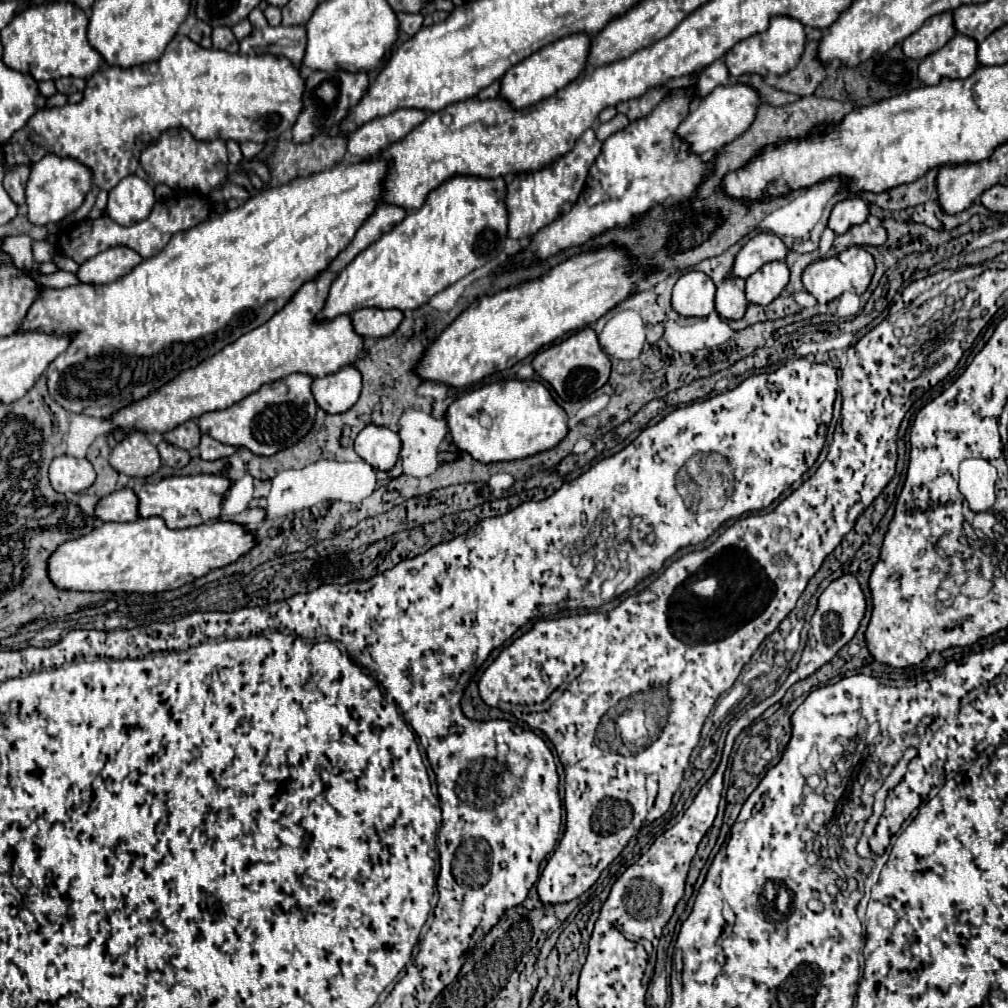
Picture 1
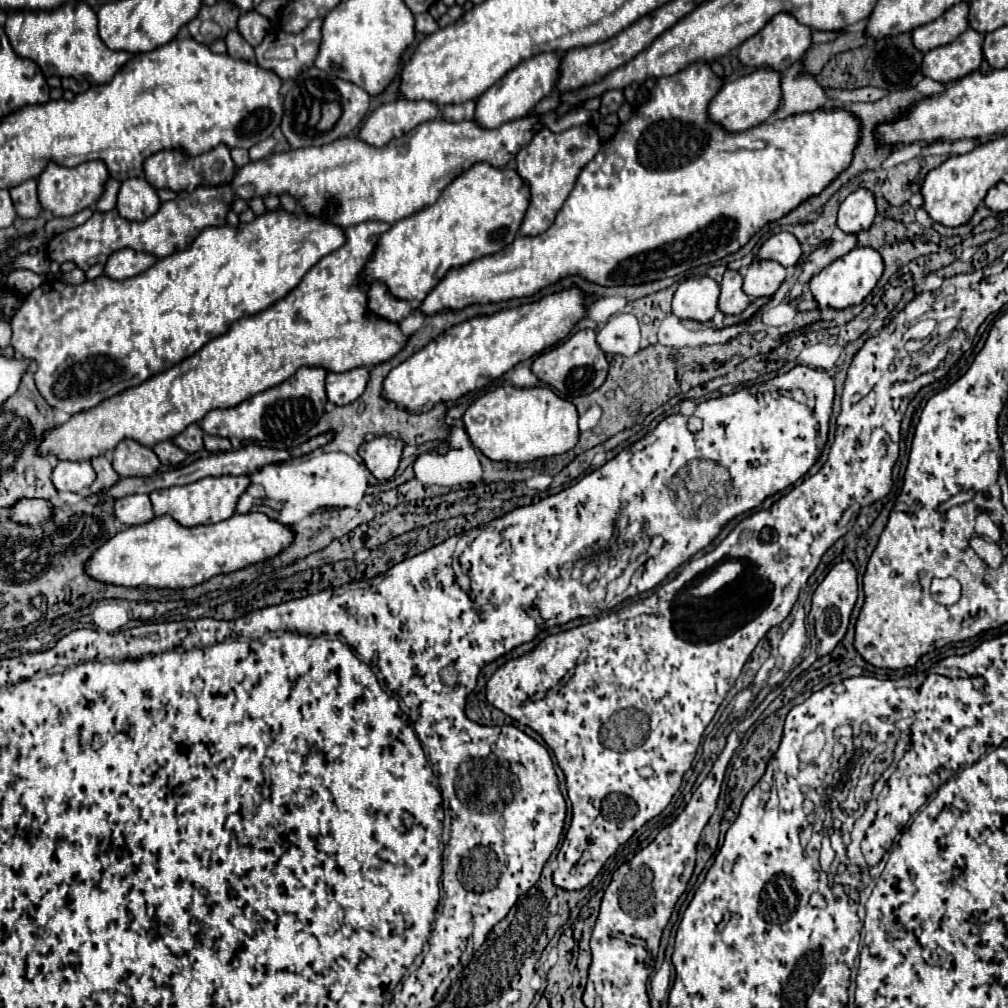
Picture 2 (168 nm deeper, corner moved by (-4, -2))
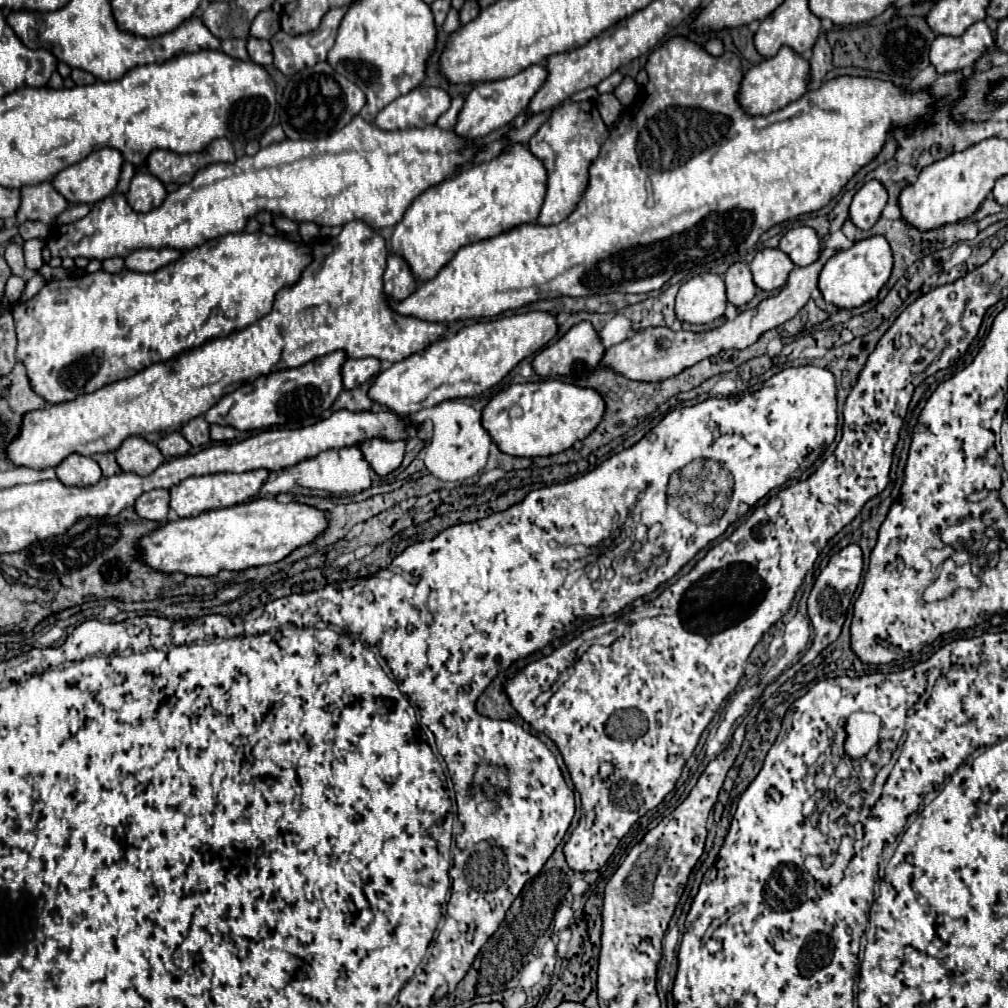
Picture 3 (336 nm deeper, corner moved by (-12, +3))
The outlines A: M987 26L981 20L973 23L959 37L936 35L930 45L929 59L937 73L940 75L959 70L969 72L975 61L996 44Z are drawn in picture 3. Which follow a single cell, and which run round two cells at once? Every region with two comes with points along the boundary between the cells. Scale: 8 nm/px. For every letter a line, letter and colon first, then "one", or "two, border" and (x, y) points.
A: one

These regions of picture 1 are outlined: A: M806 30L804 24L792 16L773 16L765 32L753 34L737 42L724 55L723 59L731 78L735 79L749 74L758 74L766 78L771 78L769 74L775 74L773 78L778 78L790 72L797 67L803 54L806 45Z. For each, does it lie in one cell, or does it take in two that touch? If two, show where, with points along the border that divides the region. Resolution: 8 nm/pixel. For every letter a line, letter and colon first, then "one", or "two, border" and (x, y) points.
A: one

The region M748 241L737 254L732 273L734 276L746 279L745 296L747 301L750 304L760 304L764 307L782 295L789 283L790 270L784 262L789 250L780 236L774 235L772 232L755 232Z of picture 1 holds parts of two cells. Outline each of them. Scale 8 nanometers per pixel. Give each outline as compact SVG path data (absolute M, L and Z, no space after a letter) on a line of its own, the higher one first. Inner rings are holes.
M755 232L748 241L737 254L732 268L733 275L739 278L749 278L767 262L784 261L789 253L780 236L772 232Z
M773 261L763 264L757 272L746 279L745 296L750 304L766 306L779 295L789 283L790 270L784 261Z

